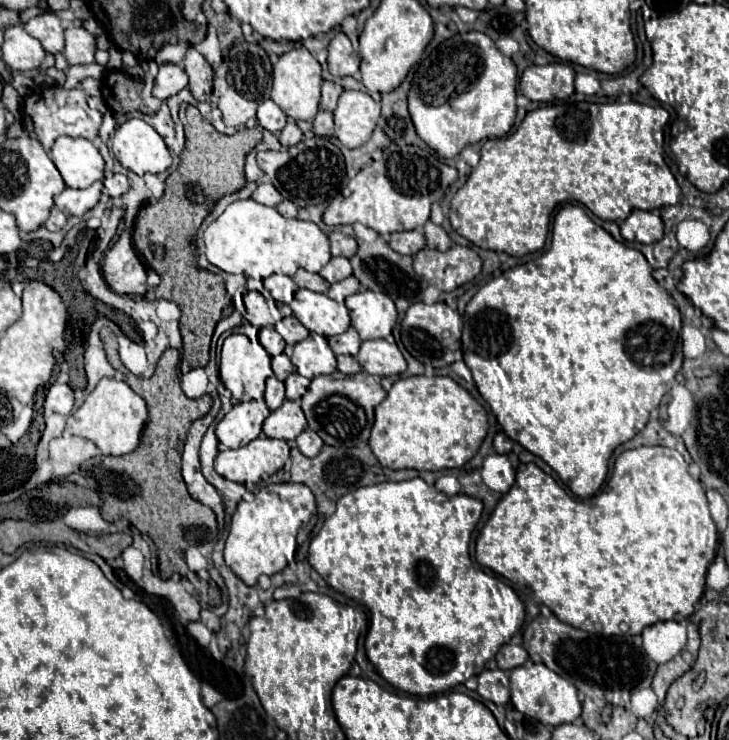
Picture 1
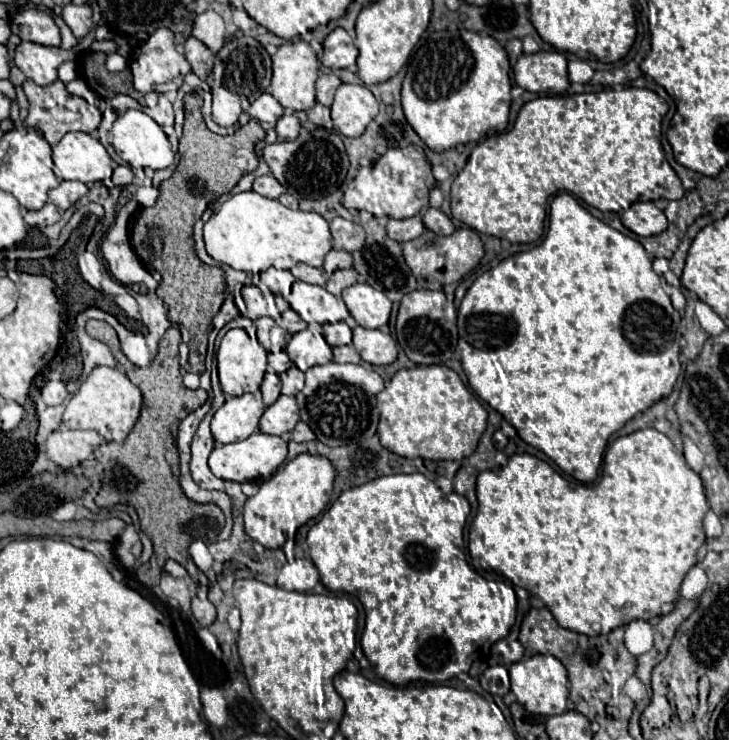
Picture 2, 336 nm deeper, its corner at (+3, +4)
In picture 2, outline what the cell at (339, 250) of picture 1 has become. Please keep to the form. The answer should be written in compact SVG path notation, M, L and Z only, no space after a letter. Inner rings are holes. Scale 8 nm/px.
M343 217L331 221L331 235L333 235L333 249L343 249L347 253L357 251L365 243L363 227Z

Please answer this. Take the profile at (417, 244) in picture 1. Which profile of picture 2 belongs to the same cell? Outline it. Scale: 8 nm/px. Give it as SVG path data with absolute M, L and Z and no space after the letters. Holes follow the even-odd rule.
M419 215L415 217L409 217L409 219L389 219L387 223L387 235L399 243L405 243L405 241L411 241L411 239L417 239L421 233L425 231L425 225L421 221Z

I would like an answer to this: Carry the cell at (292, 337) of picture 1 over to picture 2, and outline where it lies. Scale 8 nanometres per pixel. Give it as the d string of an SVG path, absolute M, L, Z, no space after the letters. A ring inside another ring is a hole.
M287 309L287 311L281 315L281 327L293 335L293 333L297 333L297 331L303 331L303 329L307 327L307 323L303 323L303 319L301 319L293 309Z

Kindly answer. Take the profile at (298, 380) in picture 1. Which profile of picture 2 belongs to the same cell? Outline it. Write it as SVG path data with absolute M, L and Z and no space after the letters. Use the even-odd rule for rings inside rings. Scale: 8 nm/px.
M295 365L291 369L287 369L285 373L281 373L279 377L281 377L281 383L283 383L283 395L297 395L303 389L305 375Z

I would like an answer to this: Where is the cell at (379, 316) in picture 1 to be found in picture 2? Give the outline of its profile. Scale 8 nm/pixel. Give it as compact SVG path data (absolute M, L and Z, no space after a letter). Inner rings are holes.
M367 283L351 285L343 291L343 301L357 321L357 325L367 329L379 329L387 325L389 313L391 313L391 301L385 297L385 293L373 289Z

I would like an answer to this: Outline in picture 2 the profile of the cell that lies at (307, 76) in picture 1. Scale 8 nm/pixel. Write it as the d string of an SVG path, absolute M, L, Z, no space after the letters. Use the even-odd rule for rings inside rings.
M295 39L277 49L273 55L273 79L269 85L269 93L291 111L307 111L315 105L315 81L317 81L319 61L309 43Z

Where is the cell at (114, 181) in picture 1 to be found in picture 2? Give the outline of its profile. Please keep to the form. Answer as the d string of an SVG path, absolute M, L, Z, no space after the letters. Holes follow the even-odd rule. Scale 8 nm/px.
M119 165L113 170L112 182L115 186L124 187L132 183L134 179L134 173L128 165Z

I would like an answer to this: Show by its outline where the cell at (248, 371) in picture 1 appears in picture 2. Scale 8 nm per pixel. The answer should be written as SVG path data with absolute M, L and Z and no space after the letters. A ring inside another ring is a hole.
M255 326L247 330L229 329L225 333L217 350L218 377L225 395L239 397L245 393L257 393L265 375L265 367L267 367L267 353L259 345Z

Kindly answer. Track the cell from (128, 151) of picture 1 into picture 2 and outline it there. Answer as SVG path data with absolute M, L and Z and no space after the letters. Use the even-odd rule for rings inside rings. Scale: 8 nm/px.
M129 109L125 113L121 113L117 117L117 121L113 123L111 131L109 131L109 139L111 145L115 149L115 153L127 161L131 167L151 167L151 169L165 169L169 165L173 165L175 155L171 149L171 143L167 139L167 135L163 133L163 129L143 111L135 111Z

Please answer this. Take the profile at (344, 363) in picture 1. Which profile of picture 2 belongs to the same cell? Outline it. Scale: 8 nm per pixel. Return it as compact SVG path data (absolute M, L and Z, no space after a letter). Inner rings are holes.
M345 345L345 347L335 347L333 349L333 361L337 363L363 363L359 353L351 347L351 345Z

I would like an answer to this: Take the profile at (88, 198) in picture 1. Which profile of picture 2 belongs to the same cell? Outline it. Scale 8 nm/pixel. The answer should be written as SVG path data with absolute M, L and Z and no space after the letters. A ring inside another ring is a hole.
M61 181L59 187L49 191L49 201L55 203L61 211L65 211L71 205L75 205L87 191L89 189L87 189L85 183L79 183L79 181Z

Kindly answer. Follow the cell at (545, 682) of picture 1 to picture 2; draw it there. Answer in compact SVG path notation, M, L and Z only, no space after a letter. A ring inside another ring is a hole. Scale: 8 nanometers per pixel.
M533 655L529 659L521 659L509 667L509 677L511 677L511 691L529 713L557 715L567 711L569 701L567 671L563 663L553 655Z

